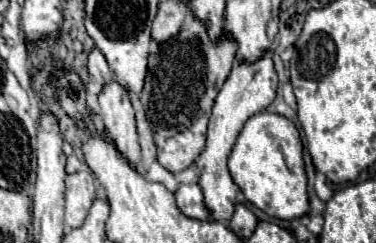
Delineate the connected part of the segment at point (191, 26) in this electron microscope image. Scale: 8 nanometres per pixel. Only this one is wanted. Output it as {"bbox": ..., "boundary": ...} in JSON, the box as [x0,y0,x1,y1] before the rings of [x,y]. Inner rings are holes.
{"bbox":[141,19,237,173],"boundary":[[[189,19],[177,37],[159,47],[159,65],[145,77],[141,101],[155,135],[157,161],[169,173],[187,169],[203,151],[209,115],[221,83],[225,83],[233,69],[235,51],[237,45],[229,37],[211,43],[197,19]]]}

